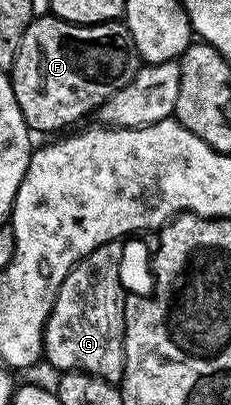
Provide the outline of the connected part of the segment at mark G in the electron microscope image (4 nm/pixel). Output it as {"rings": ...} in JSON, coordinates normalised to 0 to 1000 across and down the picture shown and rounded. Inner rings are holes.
{"rings":[[[511,590],[472,595],[385,625],[281,684],[203,798],[186,807],[186,886],[242,906],[242,919],[364,916],[502,951],[528,948],[541,921],[541,716],[515,701],[532,679],[532,607]]]}

